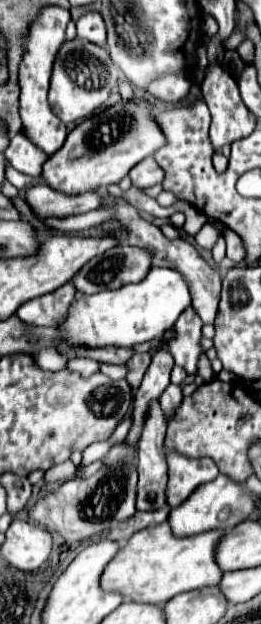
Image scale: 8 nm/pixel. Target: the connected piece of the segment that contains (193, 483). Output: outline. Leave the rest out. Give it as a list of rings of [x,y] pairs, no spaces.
[[[165,449],[168,464],[166,502],[171,509],[181,505],[199,485],[213,481],[219,473],[217,465],[209,457],[191,459],[175,449]]]

